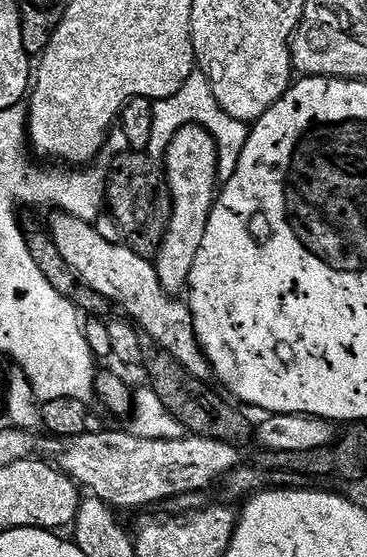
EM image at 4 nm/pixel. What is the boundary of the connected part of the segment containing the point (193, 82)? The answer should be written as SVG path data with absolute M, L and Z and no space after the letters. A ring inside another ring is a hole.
M198 69L174 93L165 99L157 99L152 104L154 109L154 133L150 133L150 145L148 151L152 153L163 153L167 151L170 141L174 141L174 133L186 125L193 123L204 127L216 138L218 149L218 176L221 180L234 177L234 169L238 169L238 157L242 157L242 149L246 149L248 140L249 124L238 121L218 105L218 97L214 97L214 89L210 89L210 81Z

